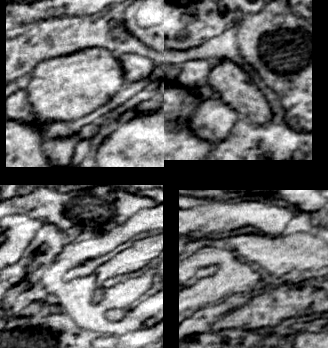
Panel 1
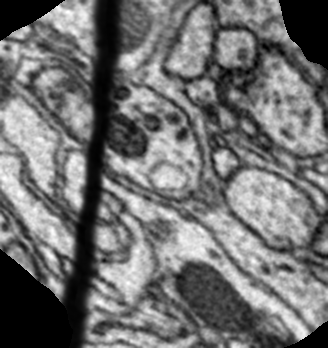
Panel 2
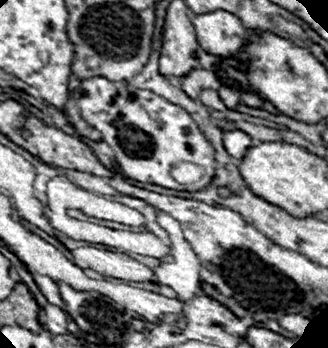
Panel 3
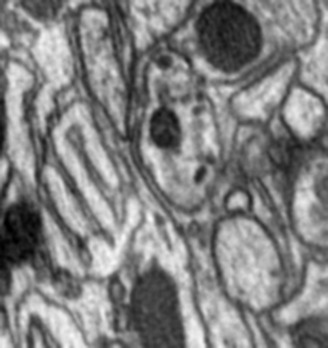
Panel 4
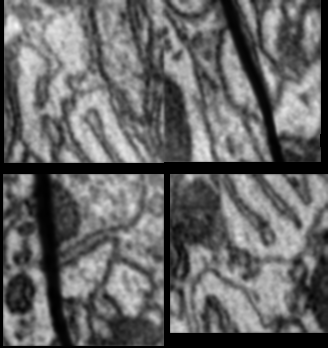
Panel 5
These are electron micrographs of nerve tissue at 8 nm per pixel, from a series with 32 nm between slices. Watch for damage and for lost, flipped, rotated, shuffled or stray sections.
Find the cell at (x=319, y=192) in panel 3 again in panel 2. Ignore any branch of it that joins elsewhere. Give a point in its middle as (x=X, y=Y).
(x=279, y=212)

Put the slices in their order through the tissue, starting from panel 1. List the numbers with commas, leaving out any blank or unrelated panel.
1, 2, 3, 4, 5

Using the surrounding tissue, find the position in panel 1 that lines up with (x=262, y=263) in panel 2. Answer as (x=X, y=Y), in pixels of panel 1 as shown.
(x=35, y=43)

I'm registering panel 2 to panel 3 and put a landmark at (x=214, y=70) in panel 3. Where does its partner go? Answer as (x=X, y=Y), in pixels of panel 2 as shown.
(x=221, y=85)

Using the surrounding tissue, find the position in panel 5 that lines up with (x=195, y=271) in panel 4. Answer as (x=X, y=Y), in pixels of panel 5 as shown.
(x=200, y=81)

